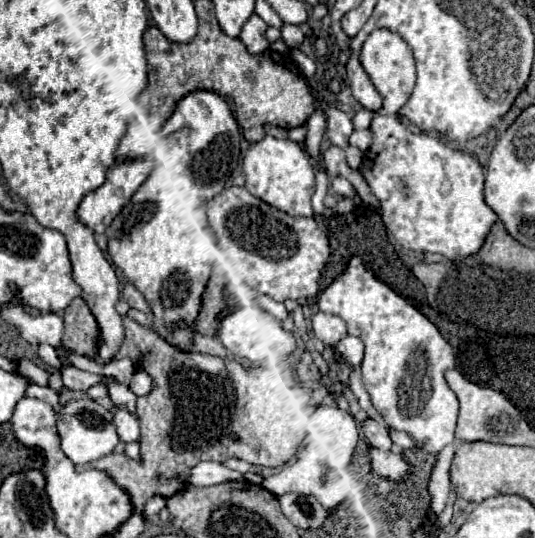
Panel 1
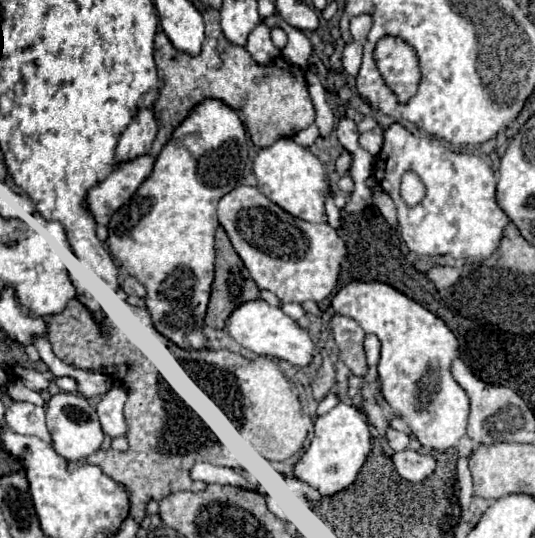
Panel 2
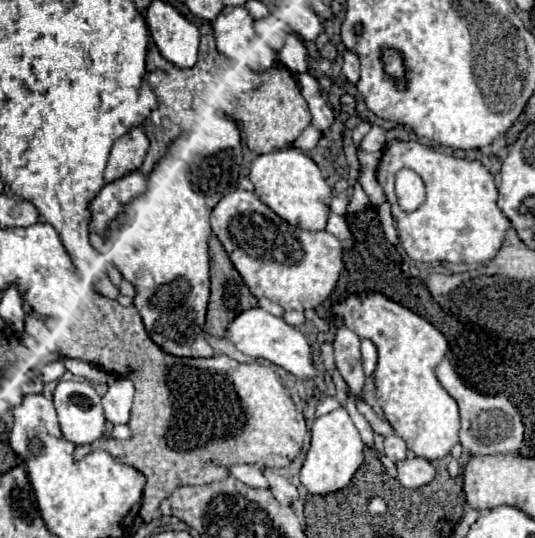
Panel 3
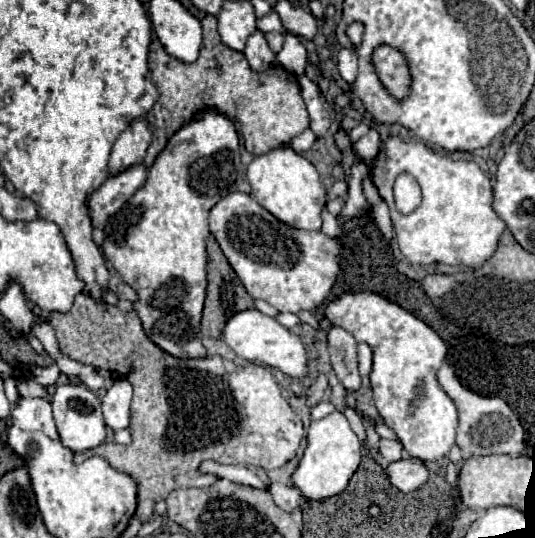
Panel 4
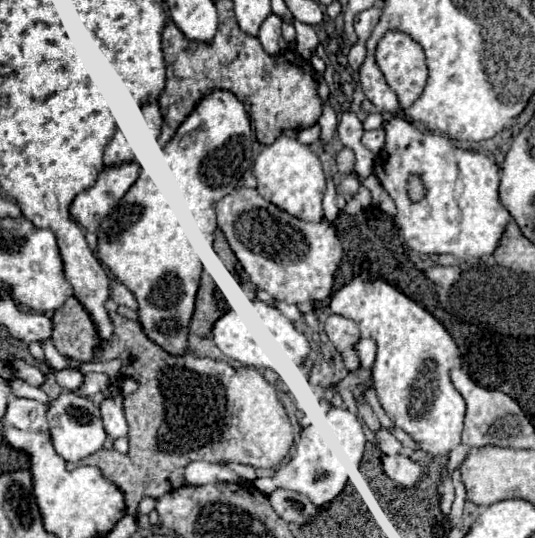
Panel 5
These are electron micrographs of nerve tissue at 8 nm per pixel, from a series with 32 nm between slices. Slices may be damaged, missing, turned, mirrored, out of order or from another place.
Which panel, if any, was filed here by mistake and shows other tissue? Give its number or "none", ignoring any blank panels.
none

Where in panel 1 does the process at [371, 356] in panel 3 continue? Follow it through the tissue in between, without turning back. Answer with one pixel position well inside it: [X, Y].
[351, 347]

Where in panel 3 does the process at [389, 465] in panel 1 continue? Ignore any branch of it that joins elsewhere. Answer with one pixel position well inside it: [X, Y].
[414, 474]

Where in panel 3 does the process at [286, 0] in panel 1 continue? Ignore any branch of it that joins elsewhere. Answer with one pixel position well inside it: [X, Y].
[303, 22]

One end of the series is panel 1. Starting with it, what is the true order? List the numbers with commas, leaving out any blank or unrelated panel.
1, 5, 2, 4, 3

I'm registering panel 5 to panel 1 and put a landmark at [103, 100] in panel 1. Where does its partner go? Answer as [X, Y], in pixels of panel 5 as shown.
[91, 101]

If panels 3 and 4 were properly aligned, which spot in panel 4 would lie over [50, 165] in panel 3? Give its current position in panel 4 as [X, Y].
[53, 162]

